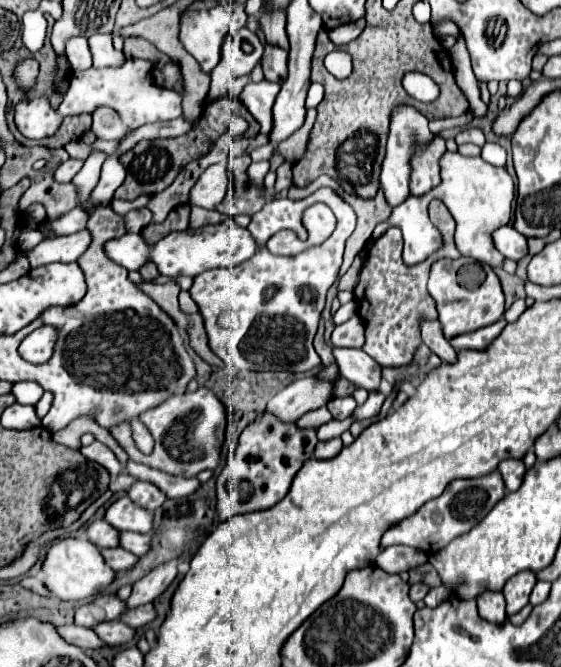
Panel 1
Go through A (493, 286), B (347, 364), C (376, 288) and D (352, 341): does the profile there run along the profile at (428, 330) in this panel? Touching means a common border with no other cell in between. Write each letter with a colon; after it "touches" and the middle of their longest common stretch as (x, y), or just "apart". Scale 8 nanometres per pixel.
A: touches (442, 330)
B: apart
C: touches (420, 327)
D: apart

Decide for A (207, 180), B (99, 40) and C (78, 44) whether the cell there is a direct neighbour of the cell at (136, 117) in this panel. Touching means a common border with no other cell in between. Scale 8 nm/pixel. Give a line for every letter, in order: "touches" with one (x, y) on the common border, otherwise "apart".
A: apart
B: touches (109, 66)
C: touches (82, 70)

